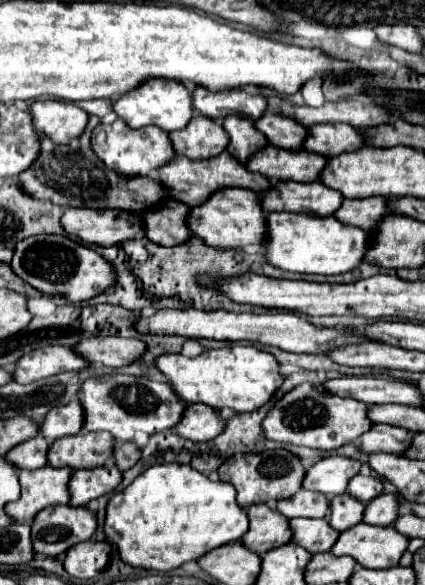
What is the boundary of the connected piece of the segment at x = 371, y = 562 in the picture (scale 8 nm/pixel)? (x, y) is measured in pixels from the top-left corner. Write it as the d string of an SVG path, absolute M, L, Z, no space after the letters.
M359 523L341 533L331 553L337 557L351 555L359 565L371 569L387 569L399 565L409 539L403 537L395 527L377 527Z

